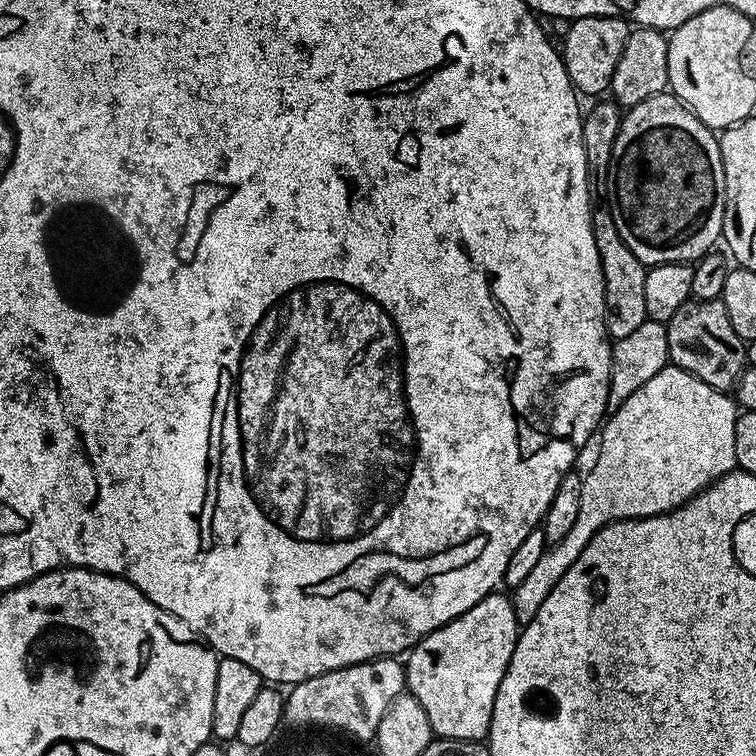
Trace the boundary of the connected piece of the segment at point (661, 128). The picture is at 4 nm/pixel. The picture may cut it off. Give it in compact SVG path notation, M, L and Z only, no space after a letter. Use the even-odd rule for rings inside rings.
M665 90L638 102L634 107L623 113L618 138L614 138L614 150L608 167L608 200L606 207L612 211L614 226L618 226L618 234L622 234L622 242L634 250L636 257L646 266L665 264L666 262L696 262L700 257L713 251L715 240L721 239L724 230L724 171L722 170L722 154L717 133L707 128L698 117L692 113L688 105L673 96L671 91Z

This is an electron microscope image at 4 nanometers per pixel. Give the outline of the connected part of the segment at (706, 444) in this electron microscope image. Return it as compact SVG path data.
M667 366L659 370L654 378L634 391L630 398L626 398L626 402L623 402L622 406L618 406L616 412L611 413L603 421L602 431L599 433L599 436L601 435L600 453L597 454L596 461L592 464L592 469L586 474L583 473L582 506L578 506L578 518L574 521L574 527L570 530L570 534L566 534L566 538L562 538L556 544L551 545L545 551L544 556L538 558L538 563L530 569L530 575L518 587L511 589L510 599L514 606L514 614L518 623L522 626L526 625L532 621L534 614L538 614L538 606L542 606L546 594L550 594L550 590L554 590L554 586L560 581L562 574L566 574L566 570L570 570L570 566L578 558L578 554L582 554L582 550L588 545L595 532L602 530L607 524L612 524L615 520L635 520L637 516L657 516L663 512L673 512L675 508L682 506L690 498L694 498L702 489L709 488L715 480L733 471L737 467L736 451L734 450L734 430L736 429L737 415L738 405L731 395L725 394L721 389L710 386L698 378L694 378L694 374L675 366Z

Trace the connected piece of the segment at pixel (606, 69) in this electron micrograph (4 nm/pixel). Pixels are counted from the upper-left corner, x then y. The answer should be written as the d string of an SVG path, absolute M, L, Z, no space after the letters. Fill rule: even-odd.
M583 16L569 23L568 31L562 37L562 55L566 74L577 93L584 95L585 92L596 98L611 89L614 70L618 58L622 58L629 31L629 21L620 16Z

